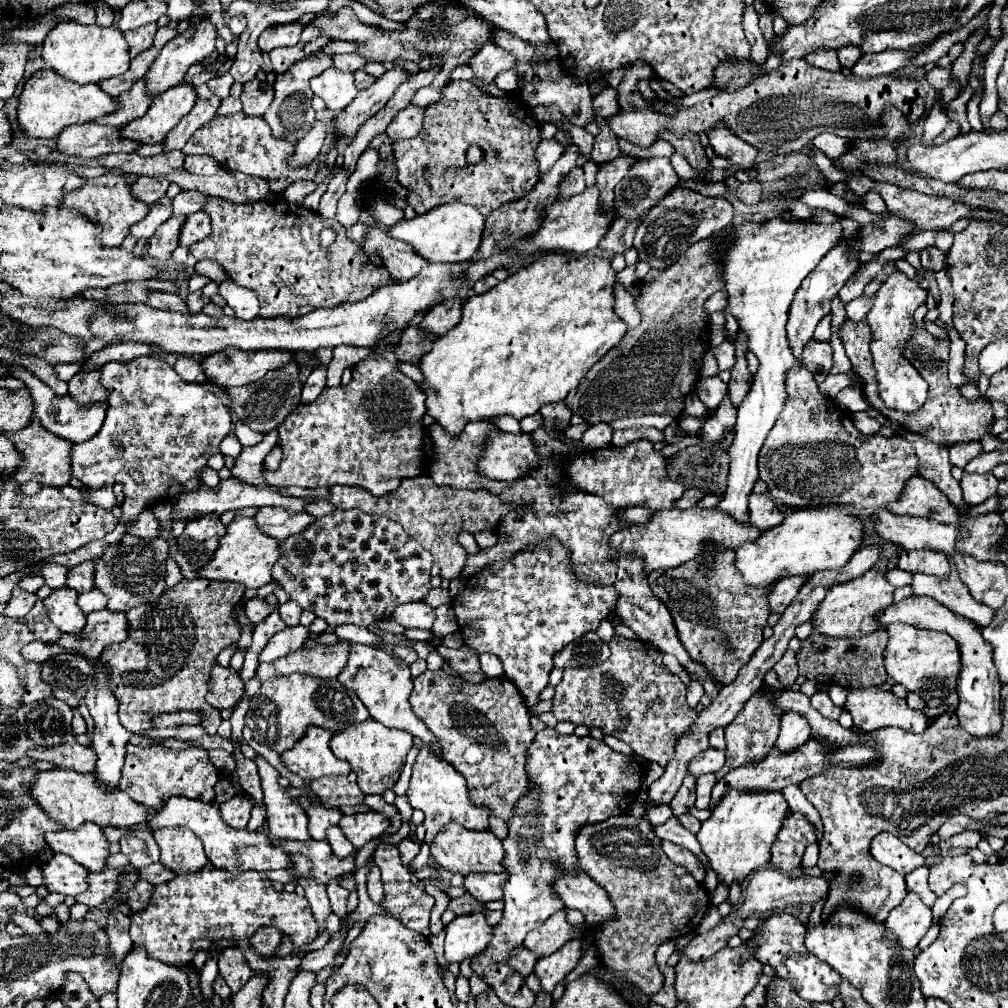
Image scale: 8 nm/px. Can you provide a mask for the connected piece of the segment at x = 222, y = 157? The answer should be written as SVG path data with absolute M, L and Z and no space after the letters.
M243 112L231 116L215 116L209 124L201 126L185 144L183 152L189 154L209 154L225 170L239 170L247 176L259 176L269 182L269 190L281 194L291 182L313 180L321 168L319 158L309 164L289 166L289 158L295 154L295 144L283 138L273 138L269 124L261 116L247 116Z

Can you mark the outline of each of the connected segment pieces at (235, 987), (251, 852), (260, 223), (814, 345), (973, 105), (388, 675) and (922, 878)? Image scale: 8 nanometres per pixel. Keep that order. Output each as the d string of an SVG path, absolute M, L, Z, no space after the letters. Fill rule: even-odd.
M227 948L219 954L219 974L225 978L227 986L235 994L253 976L253 970L249 968L241 950Z
M177 796L173 800L169 800L165 804L165 808L157 810L155 816L149 820L149 826L153 830L157 828L173 828L173 826L181 826L181 828L189 828L193 830L205 848L207 858L215 864L215 868L223 868L223 870L257 870L257 872L265 872L265 870L283 870L291 866L289 856L281 850L275 848L269 840L269 836L265 832L247 832L247 830L237 830L231 828L223 822L221 812L219 812L219 804L205 804L201 800L191 800L185 796Z
M209 198L205 212L211 218L213 234L209 238L193 244L191 254L197 260L219 262L237 286L245 286L245 288L257 292L259 302L261 302L261 314L259 314L261 318L303 316L315 308L331 308L341 302L363 300L375 288L393 284L387 268L371 262L365 256L363 248L345 236L345 228L337 220L325 220L319 214L315 214L299 204L291 204L285 200L277 200L277 204L263 202L263 200L251 202L251 204L235 204L235 202L221 200L221 198ZM325 228L331 228L337 234L335 242L329 248L323 248L319 244L319 234Z
M807 342L803 348L801 364L813 374L815 382L821 384L833 366L833 350L827 342Z
M983 68L979 72L979 88L977 92L973 94L973 98L967 102L967 120L971 124L971 130L979 132L983 130L983 122L981 122L981 116L979 116L979 102L981 102L981 96L983 96L983 90L985 90L985 82L983 82Z
M351 642L349 664L347 664L345 672L341 672L339 680L341 680L341 684L345 684L345 688L353 690L359 696L359 700L367 706L373 720L377 720L389 728L407 730L409 734L419 738L423 744L427 744L437 758L443 760L443 750L441 750L437 738L421 720L417 720L417 716L413 716L413 710L409 708L407 698L409 698L409 692L413 686L411 686L411 672L409 672L407 662L403 662L401 658L397 658L381 648Z
M921 866L917 870L913 870L911 874L907 874L907 888L917 892L921 896L921 900L927 904L927 896L935 896L927 884L927 876L929 876L929 868Z

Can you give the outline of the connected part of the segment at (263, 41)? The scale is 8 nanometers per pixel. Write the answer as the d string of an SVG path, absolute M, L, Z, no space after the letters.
M289 22L289 24L279 24L279 26L269 26L261 36L259 36L259 48L263 52L269 52L277 46L293 46L299 42L299 36L303 32L301 22Z

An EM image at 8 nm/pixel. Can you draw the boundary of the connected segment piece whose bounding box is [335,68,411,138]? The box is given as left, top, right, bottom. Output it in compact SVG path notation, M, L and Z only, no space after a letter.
M393 68L385 72L379 80L375 80L373 86L369 86L367 90L361 90L357 98L345 110L341 110L339 118L335 120L335 130L339 130L343 138L353 138L359 126L367 118L377 114L391 100L397 86L403 84L409 76L411 74L403 68Z

